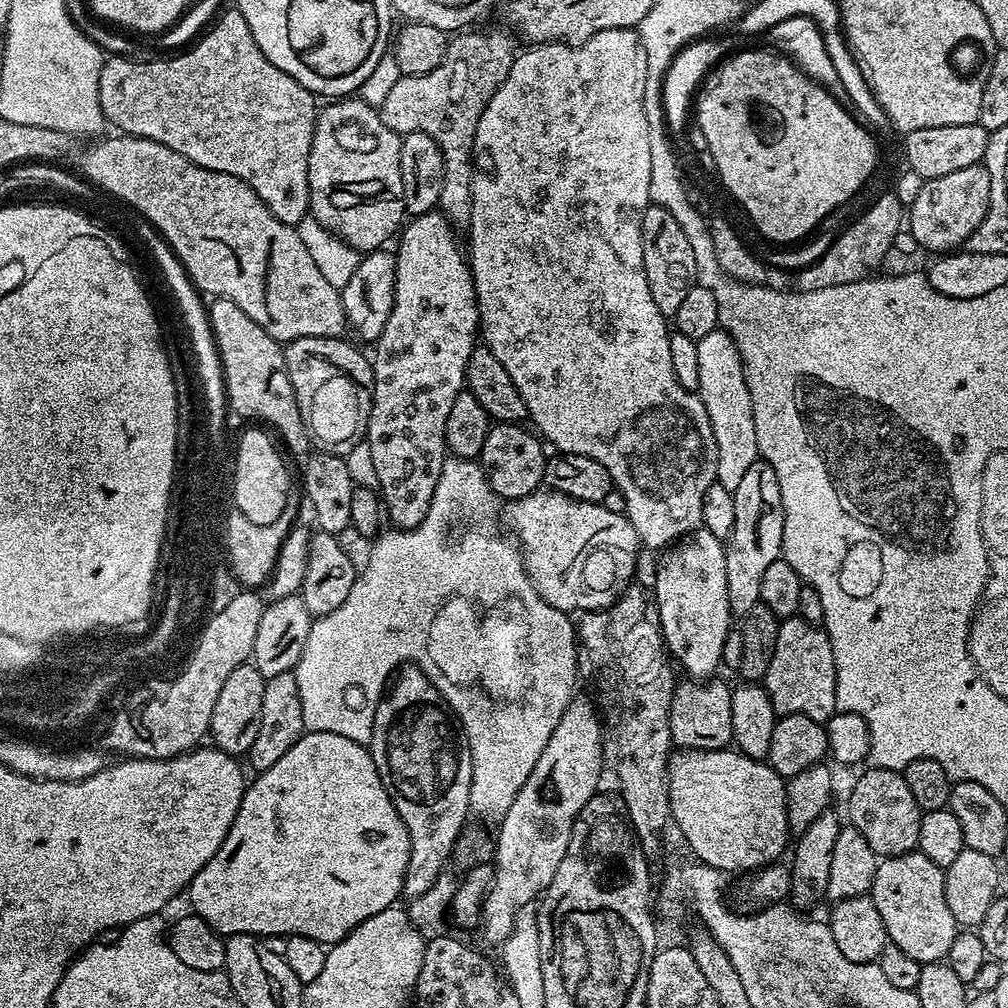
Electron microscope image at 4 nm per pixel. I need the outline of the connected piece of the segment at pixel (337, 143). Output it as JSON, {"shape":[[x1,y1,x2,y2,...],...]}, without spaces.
{"shape":[[336,98,319,109,316,129,310,146,308,159,308,181,311,219,326,230,340,237,345,244,361,254,374,252,385,247,388,239,401,231,406,220,402,198,402,150,401,133,390,130,382,122,379,111,359,98]]}

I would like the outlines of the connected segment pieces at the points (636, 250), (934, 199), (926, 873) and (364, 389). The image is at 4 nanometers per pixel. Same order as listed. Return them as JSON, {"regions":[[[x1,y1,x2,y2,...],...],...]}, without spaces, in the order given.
{"regions":[[[615,28,614,30,602,30,594,34,586,42,581,44,537,44,527,49,529,52,521,51,510,66,510,74,506,74,506,82,498,86,496,93,490,98,482,118,478,122,478,134,476,135,477,145,481,149,488,151,488,156,492,159,492,176,477,175,472,182,473,188,473,210,470,233,472,232,472,252,470,248,470,267,472,269,472,281,476,287,476,301,480,307,480,332,483,343,506,366,506,374,510,374,510,382,518,386,518,394,522,394,522,402,526,402,528,407,528,420,534,425,535,431,549,445,553,444,555,451,569,456,585,456,594,458,594,462,602,462,612,479,613,489,624,499,622,511,628,517,629,522,634,526,638,534,641,545,647,548,667,549,676,543,680,537,690,532,696,531,703,525,703,504,706,498,706,490,710,490,712,484,717,483,716,471,718,470,718,446,714,442,714,430,710,426,710,418,706,414,706,406,701,402,696,392,686,390,674,378,674,365,670,363,670,324,658,310,654,303,654,297,650,294,650,282,646,282,646,270,642,262,642,218,644,211,650,206,650,126,646,122,646,78,648,77,648,59,646,50,640,41,639,31,630,28]],[[983,163,966,166,966,170,924,182,918,198,907,209,906,228,914,234,921,249,936,252,932,254,947,254,967,245,970,234,984,221,989,202,990,174]],[[918,850,881,859,876,866,870,895,874,906,878,906,878,914,882,914,882,926,886,926,889,941,906,950,906,954,910,954,910,958,914,958,920,964,935,964,943,961,958,931,954,914,950,914,950,906,946,906,944,874,945,869,930,862,930,858,926,858]],[[298,338,289,340,283,345,284,369,288,372,290,386,294,390,294,398,298,402,298,410,309,437,339,457,347,457,354,446,365,443,372,409,372,365,367,355,363,356,344,338]]]}

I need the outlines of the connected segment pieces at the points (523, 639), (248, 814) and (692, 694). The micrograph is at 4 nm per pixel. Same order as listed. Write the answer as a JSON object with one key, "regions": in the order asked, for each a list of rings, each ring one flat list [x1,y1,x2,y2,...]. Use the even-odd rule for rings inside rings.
{"regions":[[[445,459,444,469,426,518,421,524,413,528,392,526,389,532,381,531,371,541,372,549,368,552,368,561,362,564,354,586,350,586,350,594,346,597,346,602,342,602,342,606,338,606,338,611,372,612,372,604,380,604,380,600,384,600,384,634,390,640,390,662,399,660,401,665,415,664,426,673,430,682,434,682,434,686,444,695,444,700,451,708,452,715,456,717,472,755,471,811,475,815,477,812,480,816,499,818,504,815,510,802,514,802,518,790,522,790,530,770,534,770,534,762,538,758,538,754,542,754,550,734,554,734,554,726,558,726,562,714,568,708,568,703,574,699,572,687,575,686,576,680,578,681,578,665,576,663,578,641,576,629,569,613,559,612,557,608,550,606,538,594,538,590,530,582,528,571,524,568,524,557,521,556,519,547,507,535,504,537,488,520,474,520,455,530,456,520,476,516,479,512,494,507,495,504,498,504,497,497,491,486,488,485,488,481,482,478,482,469,476,460],[384,580,392,580,392,596,380,596,380,592,384,592,384,588,388,588,388,584,384,584],[376,596,380,596,380,600,376,600],[396,640,398,640,398,650,396,650]],[[305,731,304,735,294,742,294,746,290,746,290,750,286,750,286,754,282,754,282,758,274,762,274,766,270,766,255,778,257,780,253,784,251,781,244,789,240,809,234,818,234,826,230,826,230,834,226,834,226,842,222,842,218,854,214,854,214,858,210,858,210,862,206,862,206,866,202,866,198,874,194,874,186,889,186,897,188,896,189,902,192,903,191,911,211,924,221,937,227,938,243,932,261,938,305,936,314,938,319,944,331,946,337,940,344,939,362,922,366,922,366,918,393,907,399,901,396,899,401,899,406,866,410,862,410,834,386,786,382,786,382,778,374,766,371,751,365,745,350,738,342,738,342,734]],[[684,678,676,685,676,693,670,702,670,734,673,745,683,750,718,750,732,744,732,727,730,726,730,698,732,688,724,685,717,678]]]}

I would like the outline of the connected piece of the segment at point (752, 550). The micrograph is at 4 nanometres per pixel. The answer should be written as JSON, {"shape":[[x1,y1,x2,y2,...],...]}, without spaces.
{"shape":[[757,462,746,470,734,498,734,530,726,541,726,590,733,613,743,614,750,606,760,603,762,577,770,562,781,559,784,507,782,490,778,490,778,478,771,466]]}

